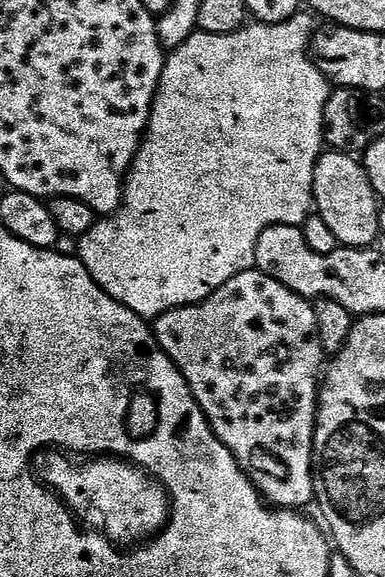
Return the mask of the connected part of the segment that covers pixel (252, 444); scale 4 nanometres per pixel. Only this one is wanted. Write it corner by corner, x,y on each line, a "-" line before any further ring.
254,268
241,272
237,276
233,276
233,280
229,280
221,288
217,288
217,292
213,292
205,300
195,302
192,306
182,306
181,308
173,308
169,312
165,312
160,318
154,319
153,329
155,332
155,338
159,342
161,349
171,357
173,364
178,368
185,376
185,380
189,384
189,388
193,392
193,396
197,400
197,404
205,412
205,416
209,420
209,424
213,428
213,432
221,440
221,444
225,444
225,448
229,448
229,452
233,452
233,456
239,461
239,467
247,473
247,477
251,479
251,482
259,489
260,494
272,507
282,508
284,510
298,511
300,508
307,508
303,506
312,505
315,498
315,471
313,469
313,463
315,461
315,417
319,411
319,387
321,385
321,371
325,366
325,351
321,340
319,339
319,333
317,332
317,316
315,315
315,307
308,299
302,298
300,294
294,294
289,288
285,288
285,284
281,284
277,280
273,280
269,276
265,276
260,270

